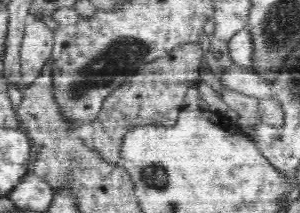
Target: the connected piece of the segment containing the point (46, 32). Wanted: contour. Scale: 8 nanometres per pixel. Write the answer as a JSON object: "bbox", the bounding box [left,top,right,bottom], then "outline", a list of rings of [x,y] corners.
{"bbox":[19,19,54,85],"outline":[[[30,19],[19,48],[19,72],[24,84],[29,85],[40,76],[42,66],[51,58],[54,31],[43,21]]]}

